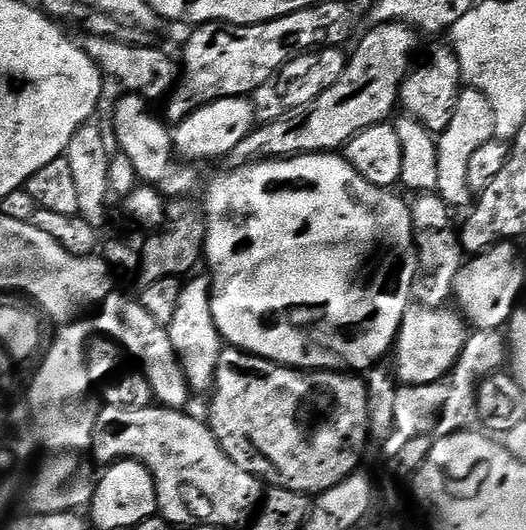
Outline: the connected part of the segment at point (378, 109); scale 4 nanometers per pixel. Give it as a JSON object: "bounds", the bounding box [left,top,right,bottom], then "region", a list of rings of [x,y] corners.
{"bounds":[230,23,420,167],"region":[[[381,23],[370,29],[372,31],[363,40],[358,40],[359,48],[350,52],[345,73],[341,73],[321,97],[271,123],[259,123],[238,143],[237,149],[231,151],[230,166],[244,167],[246,163],[268,159],[291,159],[294,155],[335,153],[346,148],[357,133],[388,122],[392,118],[391,110],[399,103],[403,80],[412,70],[411,58],[420,36],[409,23]]]}

